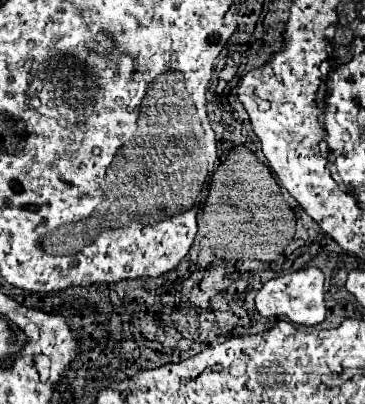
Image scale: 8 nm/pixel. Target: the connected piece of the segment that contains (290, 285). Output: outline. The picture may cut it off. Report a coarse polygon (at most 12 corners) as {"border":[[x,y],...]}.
{"border":[[317,267],[267,281],[255,297],[261,317],[325,319]]}

